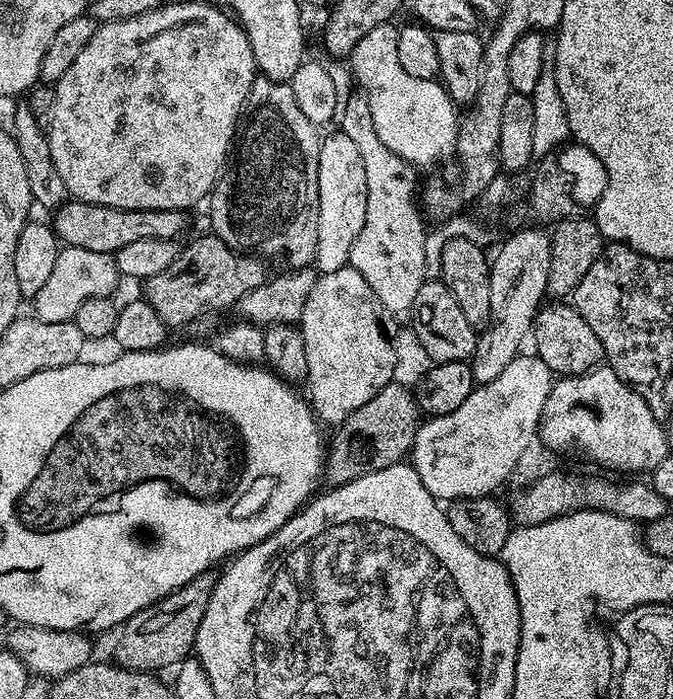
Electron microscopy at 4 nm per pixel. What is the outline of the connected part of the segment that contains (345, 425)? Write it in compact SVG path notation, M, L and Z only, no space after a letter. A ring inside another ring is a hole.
M391 382L370 402L359 406L335 429L326 450L322 480L325 485L345 484L374 470L401 463L409 455L416 430L422 420L413 389ZM328 483L328 484L327 484Z

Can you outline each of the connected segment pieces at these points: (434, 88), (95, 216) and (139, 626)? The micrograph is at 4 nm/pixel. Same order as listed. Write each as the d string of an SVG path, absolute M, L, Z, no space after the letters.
M389 22L374 26L374 30L370 30L370 34L366 34L358 42L358 46L354 46L350 57L352 72L356 75L358 88L368 92L374 129L383 145L417 170L432 168L456 151L456 135L460 129L458 106L449 98L448 91L439 79L414 78L406 74L406 70L402 70L402 65L398 62L398 28L394 25L395 23Z
M68 200L55 211L52 225L57 237L69 247L115 254L130 242L142 238L176 240L184 232L188 220L181 210L122 210L98 206L81 200Z
M211 571L204 572L186 586L174 590L166 598L134 614L119 629L120 641L116 644L115 663L121 668L129 668L132 672L156 674L161 671L159 668L171 669L179 665L180 661L189 659L196 646L202 614L206 614L208 593L215 584L216 576Z

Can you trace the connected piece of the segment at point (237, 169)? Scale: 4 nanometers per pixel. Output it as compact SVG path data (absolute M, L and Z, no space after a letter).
M257 75L248 104L260 105L253 110L248 125L246 120L239 129L234 155L207 201L211 231L236 252L273 260L284 270L307 268L315 261L318 250L321 133L302 114L288 82Z

